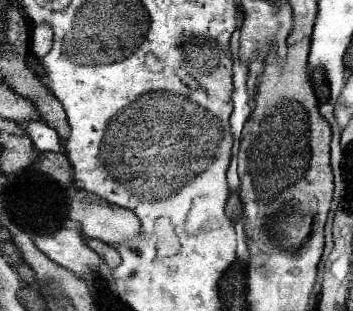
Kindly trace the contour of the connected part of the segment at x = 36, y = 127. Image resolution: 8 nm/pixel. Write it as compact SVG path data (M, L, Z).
M29 121L29 123L25 123L25 129L27 129L31 141L35 143L37 151L55 151L55 153L65 151L63 141L57 135L57 131L51 129L49 125L45 125L43 121Z

